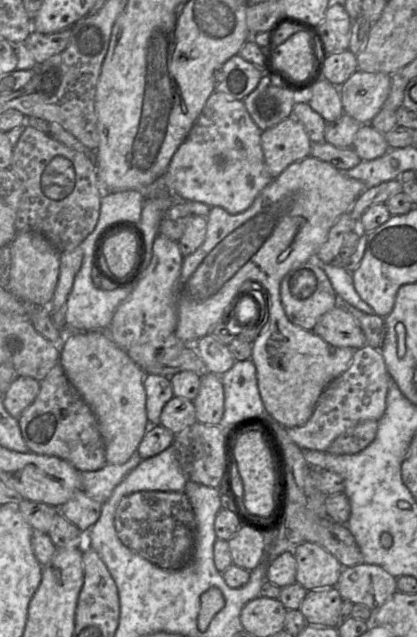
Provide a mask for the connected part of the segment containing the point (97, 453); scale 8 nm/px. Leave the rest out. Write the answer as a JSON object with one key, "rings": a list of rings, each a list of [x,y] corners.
{"rings":[[[58,362],[40,381],[40,390],[18,419],[29,452],[56,456],[72,464],[80,472],[95,471],[106,463],[105,444],[97,419],[79,392],[68,380]]]}

